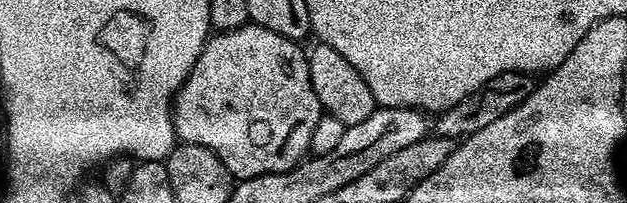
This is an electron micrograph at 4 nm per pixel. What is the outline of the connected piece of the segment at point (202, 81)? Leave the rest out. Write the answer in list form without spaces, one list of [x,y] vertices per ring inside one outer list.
[[[250,22],[237,30],[215,32],[175,95],[173,119],[176,137],[184,144],[213,150],[236,181],[295,168],[308,155],[313,129],[324,115],[317,94],[313,94],[307,52],[299,48],[302,47],[296,41]]]

